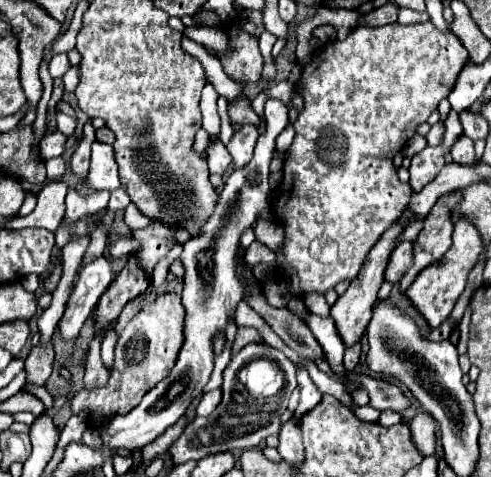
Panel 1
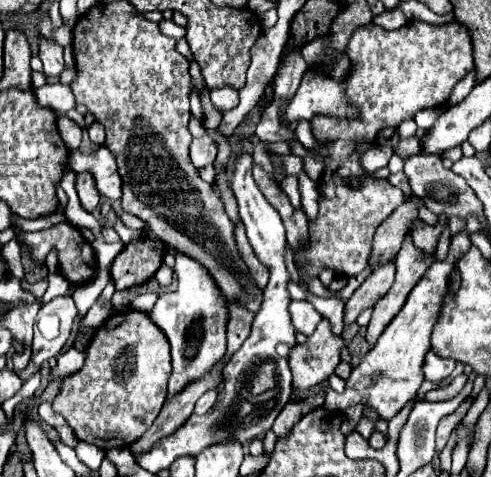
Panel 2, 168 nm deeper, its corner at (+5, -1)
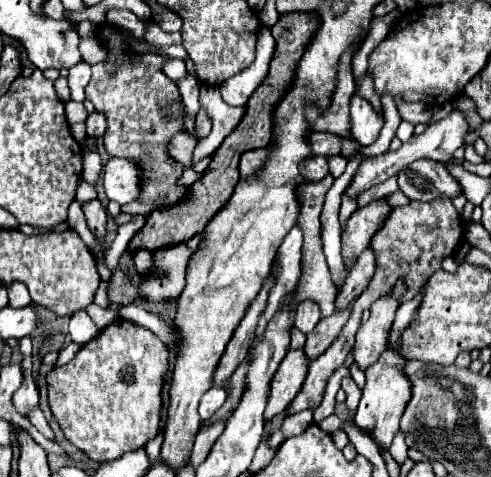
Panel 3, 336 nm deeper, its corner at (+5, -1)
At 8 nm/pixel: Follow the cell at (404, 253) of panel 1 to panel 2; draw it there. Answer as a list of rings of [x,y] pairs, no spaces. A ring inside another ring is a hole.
[[[388,261],[376,271],[372,271],[372,275],[354,291],[354,295],[346,301],[346,309],[344,309],[346,325],[354,323],[360,311],[364,311],[366,307],[372,307],[380,297],[388,293],[388,289],[394,283],[394,271],[396,271],[394,261]]]

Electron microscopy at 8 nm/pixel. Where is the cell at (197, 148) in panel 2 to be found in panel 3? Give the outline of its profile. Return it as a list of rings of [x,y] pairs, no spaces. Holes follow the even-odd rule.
[[[176,133],[172,135],[172,139],[166,145],[166,153],[178,161],[178,163],[188,163],[188,159],[192,159],[192,151],[194,151],[196,143],[192,143],[192,139],[188,139],[188,135],[184,133]]]

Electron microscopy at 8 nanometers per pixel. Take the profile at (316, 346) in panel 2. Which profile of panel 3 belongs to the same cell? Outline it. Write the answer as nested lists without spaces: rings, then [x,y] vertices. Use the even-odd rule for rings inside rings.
[[[288,351],[284,361],[280,363],[278,371],[272,377],[272,387],[270,387],[270,397],[268,405],[264,411],[264,419],[270,421],[274,415],[284,411],[300,391],[304,383],[304,375],[308,373],[308,359],[304,359],[304,351]]]

